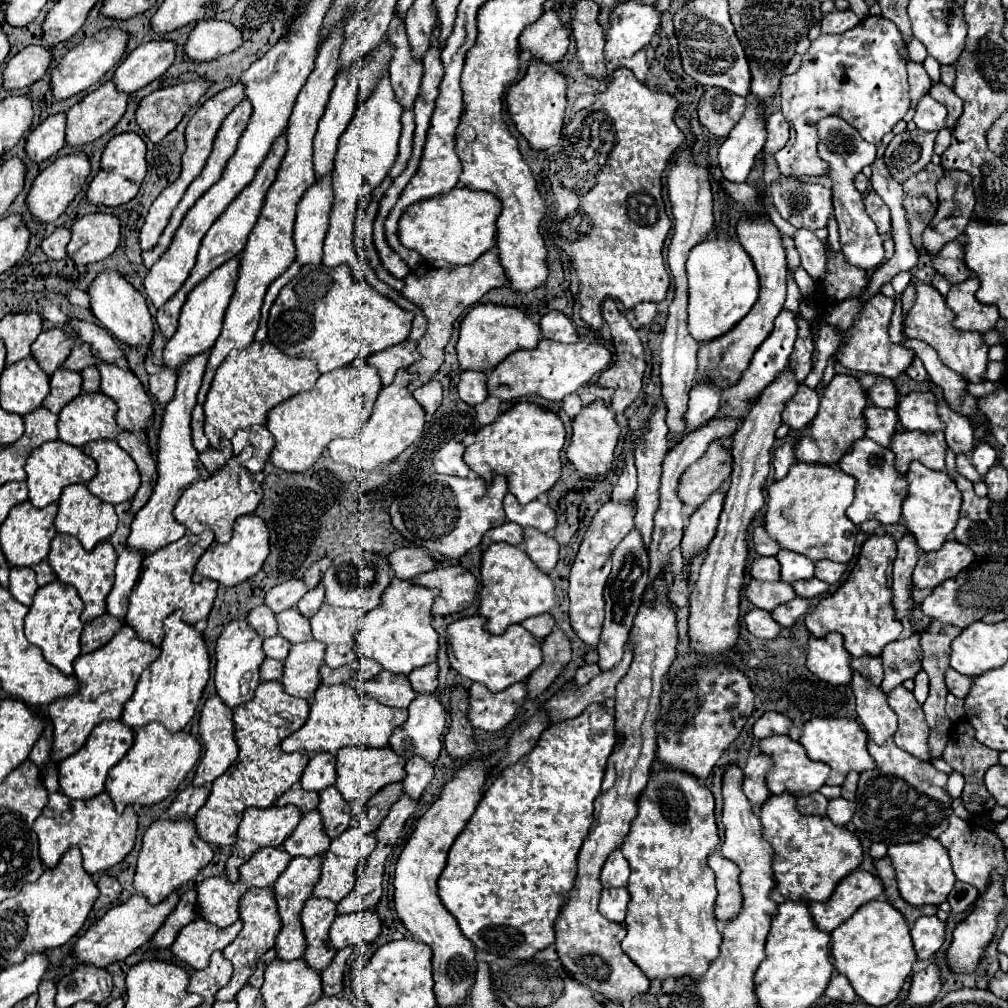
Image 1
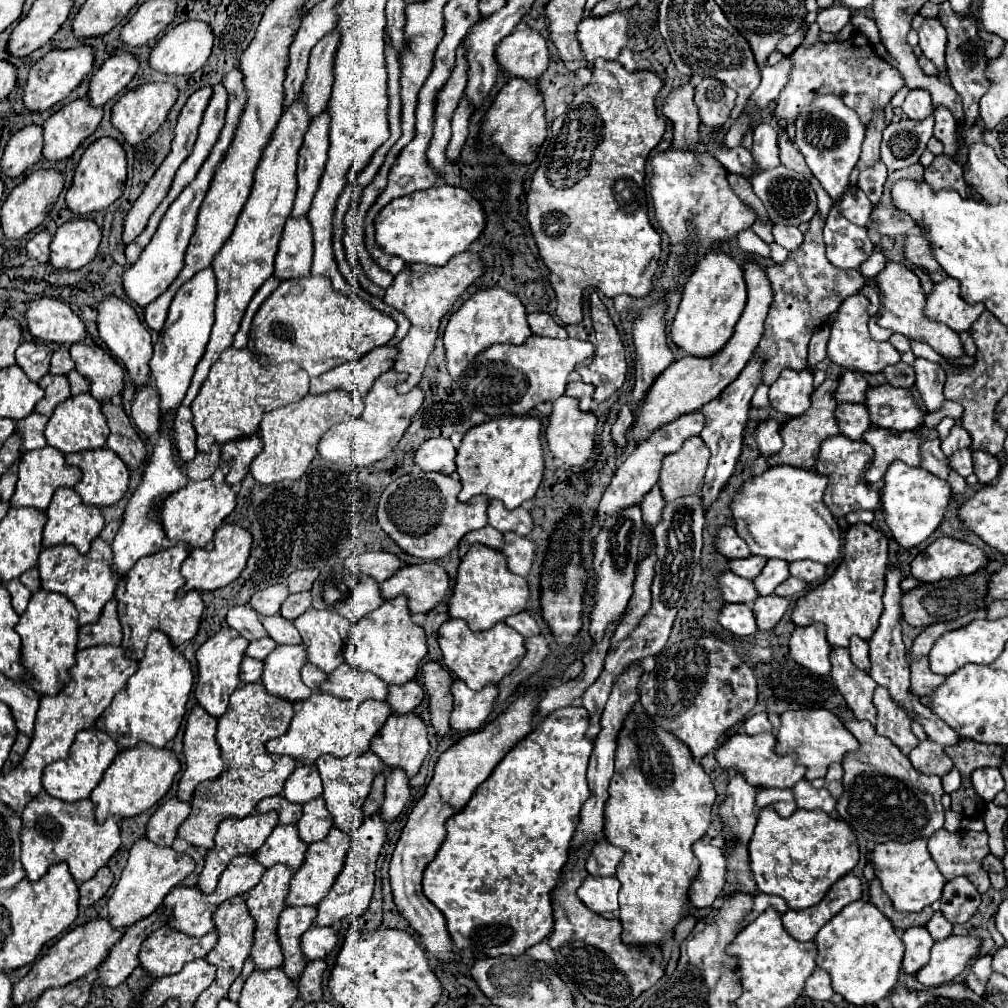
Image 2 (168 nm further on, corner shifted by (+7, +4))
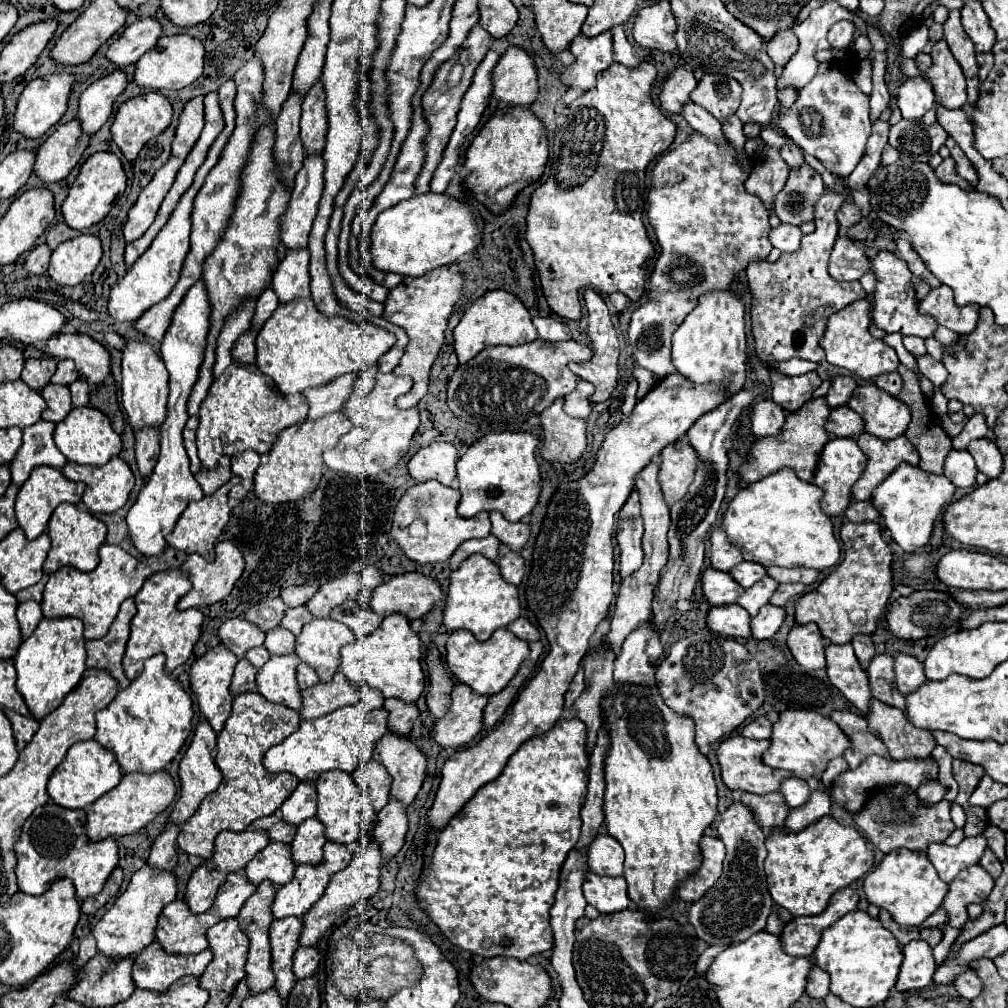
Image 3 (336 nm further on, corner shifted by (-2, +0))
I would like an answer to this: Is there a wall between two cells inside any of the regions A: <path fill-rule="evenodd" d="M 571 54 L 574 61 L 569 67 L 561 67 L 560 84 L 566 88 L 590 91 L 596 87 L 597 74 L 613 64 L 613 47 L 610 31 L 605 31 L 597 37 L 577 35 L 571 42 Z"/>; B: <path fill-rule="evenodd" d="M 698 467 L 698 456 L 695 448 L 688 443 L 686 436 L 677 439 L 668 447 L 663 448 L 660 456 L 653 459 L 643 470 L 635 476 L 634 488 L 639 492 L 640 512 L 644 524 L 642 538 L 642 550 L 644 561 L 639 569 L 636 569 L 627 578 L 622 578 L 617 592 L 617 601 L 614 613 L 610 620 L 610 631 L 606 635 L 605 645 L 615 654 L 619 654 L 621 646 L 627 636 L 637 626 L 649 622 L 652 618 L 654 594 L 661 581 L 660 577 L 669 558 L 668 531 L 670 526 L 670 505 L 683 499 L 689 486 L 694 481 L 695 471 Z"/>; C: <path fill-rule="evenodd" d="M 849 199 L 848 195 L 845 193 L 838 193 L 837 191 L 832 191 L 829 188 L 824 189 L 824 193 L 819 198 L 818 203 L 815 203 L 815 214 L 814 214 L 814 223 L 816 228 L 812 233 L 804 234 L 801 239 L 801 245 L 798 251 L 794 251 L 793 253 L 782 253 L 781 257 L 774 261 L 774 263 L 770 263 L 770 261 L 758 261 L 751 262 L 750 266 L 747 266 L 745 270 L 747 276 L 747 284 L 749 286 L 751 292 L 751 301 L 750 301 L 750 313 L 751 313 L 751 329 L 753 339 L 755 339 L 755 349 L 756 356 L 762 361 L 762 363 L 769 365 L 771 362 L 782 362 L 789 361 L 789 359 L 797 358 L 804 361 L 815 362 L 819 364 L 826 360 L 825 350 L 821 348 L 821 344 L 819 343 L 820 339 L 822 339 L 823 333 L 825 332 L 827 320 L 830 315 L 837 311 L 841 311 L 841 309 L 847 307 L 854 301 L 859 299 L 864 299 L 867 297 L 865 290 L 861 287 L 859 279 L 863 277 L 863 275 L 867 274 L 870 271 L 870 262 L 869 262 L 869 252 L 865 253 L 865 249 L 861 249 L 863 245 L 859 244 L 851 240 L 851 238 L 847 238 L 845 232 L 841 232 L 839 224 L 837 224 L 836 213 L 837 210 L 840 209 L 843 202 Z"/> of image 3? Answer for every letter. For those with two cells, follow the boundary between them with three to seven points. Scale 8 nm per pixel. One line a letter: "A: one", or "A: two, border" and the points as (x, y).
A: one
B: two, border (658, 460), (656, 478), (662, 499), (669, 506)
C: two, border (841, 232), (834, 240), (830, 251), (827, 272), (831, 277), (839, 281), (858, 281)

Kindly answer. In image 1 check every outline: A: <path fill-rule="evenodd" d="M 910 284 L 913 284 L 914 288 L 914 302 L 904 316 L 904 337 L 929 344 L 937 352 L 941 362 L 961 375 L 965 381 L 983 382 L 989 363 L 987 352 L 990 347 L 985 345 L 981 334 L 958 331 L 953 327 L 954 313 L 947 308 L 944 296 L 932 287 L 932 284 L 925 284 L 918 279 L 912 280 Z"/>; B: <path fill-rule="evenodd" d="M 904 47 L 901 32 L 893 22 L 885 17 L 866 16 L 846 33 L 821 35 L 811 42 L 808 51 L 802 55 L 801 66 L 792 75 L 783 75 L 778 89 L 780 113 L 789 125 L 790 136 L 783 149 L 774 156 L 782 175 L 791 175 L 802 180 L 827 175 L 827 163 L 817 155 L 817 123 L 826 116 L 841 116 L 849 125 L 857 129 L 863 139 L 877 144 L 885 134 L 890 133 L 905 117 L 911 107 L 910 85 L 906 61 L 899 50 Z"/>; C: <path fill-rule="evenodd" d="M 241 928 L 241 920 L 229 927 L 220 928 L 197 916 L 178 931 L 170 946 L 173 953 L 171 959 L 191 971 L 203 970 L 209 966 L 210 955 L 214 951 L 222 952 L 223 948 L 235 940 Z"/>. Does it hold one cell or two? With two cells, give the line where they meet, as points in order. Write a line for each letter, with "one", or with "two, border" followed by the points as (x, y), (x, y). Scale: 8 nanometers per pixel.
A: one
B: one
C: one

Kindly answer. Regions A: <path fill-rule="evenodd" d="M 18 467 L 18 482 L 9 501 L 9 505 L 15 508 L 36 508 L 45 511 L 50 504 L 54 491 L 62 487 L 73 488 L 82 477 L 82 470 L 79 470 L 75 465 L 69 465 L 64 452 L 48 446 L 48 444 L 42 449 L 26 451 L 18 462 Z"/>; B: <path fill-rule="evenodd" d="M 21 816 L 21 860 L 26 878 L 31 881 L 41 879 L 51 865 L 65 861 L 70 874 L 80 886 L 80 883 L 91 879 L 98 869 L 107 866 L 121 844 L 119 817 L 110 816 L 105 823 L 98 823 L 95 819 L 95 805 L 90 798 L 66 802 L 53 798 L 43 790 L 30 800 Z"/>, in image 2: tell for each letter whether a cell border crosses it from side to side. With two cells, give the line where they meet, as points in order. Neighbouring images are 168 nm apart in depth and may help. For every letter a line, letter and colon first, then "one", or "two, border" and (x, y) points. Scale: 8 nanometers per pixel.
A: one
B: one

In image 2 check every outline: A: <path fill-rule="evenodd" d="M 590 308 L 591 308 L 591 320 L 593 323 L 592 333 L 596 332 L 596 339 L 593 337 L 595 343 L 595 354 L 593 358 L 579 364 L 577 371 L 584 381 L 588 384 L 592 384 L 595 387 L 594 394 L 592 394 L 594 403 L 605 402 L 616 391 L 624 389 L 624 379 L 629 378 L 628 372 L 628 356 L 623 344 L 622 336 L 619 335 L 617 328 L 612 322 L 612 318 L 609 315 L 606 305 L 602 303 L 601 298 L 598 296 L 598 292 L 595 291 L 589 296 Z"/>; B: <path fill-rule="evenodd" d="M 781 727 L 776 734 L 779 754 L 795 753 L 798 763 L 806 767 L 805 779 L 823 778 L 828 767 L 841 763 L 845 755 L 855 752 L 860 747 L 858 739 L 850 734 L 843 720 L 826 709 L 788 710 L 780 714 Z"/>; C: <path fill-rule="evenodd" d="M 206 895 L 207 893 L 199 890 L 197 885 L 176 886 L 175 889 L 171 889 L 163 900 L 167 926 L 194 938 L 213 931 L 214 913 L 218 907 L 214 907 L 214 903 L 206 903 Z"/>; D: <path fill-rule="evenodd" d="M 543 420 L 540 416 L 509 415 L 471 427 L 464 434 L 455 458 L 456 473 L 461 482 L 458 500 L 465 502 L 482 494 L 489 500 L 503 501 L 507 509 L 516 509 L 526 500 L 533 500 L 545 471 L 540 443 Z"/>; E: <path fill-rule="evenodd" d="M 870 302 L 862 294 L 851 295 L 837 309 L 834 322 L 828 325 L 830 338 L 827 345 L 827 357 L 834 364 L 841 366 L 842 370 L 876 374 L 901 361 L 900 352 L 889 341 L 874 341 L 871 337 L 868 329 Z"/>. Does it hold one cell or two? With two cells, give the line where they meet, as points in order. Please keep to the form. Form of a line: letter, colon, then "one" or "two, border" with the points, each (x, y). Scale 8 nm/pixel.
A: one
B: one
C: one
D: one
E: one

